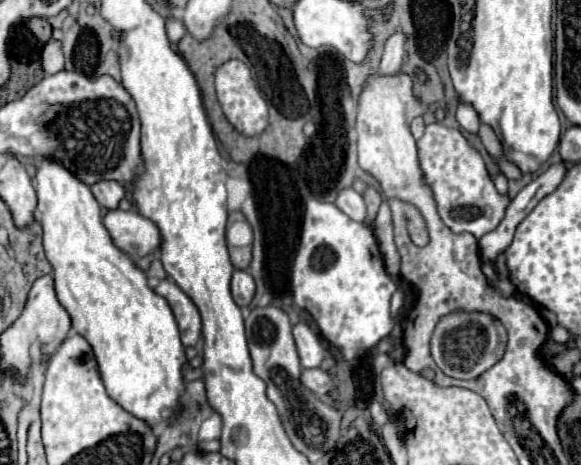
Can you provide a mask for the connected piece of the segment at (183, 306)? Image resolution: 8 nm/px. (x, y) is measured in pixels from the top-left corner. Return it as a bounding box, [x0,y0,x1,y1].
[153,279,201,347]

